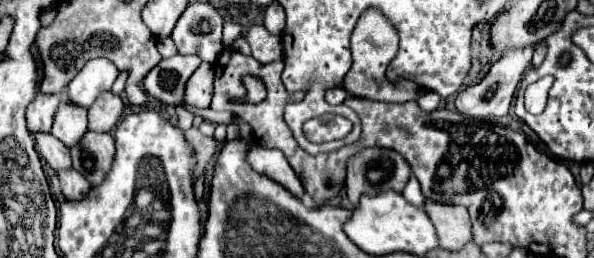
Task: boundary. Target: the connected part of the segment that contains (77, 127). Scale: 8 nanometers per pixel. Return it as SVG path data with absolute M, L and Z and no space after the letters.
M67 90L61 92L61 104L55 114L55 124L51 134L65 146L77 146L77 142L87 134L87 110L67 102Z

